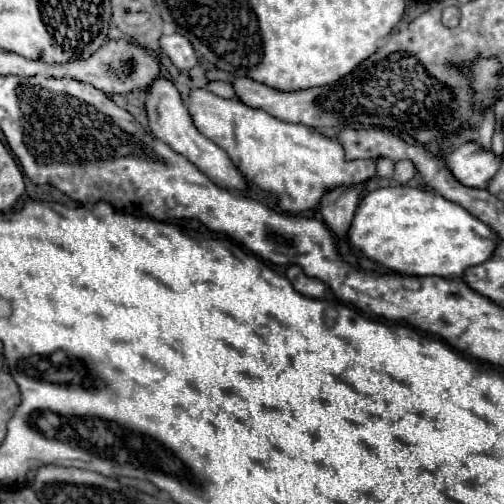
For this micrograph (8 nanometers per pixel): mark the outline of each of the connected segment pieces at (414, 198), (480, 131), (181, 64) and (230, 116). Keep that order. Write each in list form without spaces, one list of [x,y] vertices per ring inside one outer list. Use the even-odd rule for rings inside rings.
[[[387,186],[367,192],[349,226],[349,244],[365,258],[407,276],[463,276],[465,268],[485,262],[499,236],[459,204],[443,196],[411,188]]]
[[[487,110],[487,116],[483,118],[483,122],[481,122],[479,128],[477,128],[477,142],[479,142],[479,146],[481,146],[483,150],[489,150],[489,148],[491,148],[493,130],[495,130],[495,126],[493,126],[493,112]]]
[[[171,34],[171,36],[161,36],[159,40],[161,44],[161,52],[167,54],[167,58],[179,68],[193,68],[197,64],[197,54],[191,46],[191,42],[187,42],[187,38],[183,38],[181,34]]]
[[[195,88],[189,92],[187,110],[193,126],[221,146],[249,182],[275,194],[277,204],[287,212],[319,208],[319,200],[325,190],[367,182],[375,176],[375,160],[347,162],[337,140],[321,136],[303,124],[281,122],[265,110],[249,108],[237,100],[219,98],[205,88]],[[333,172],[339,172],[339,176]]]

